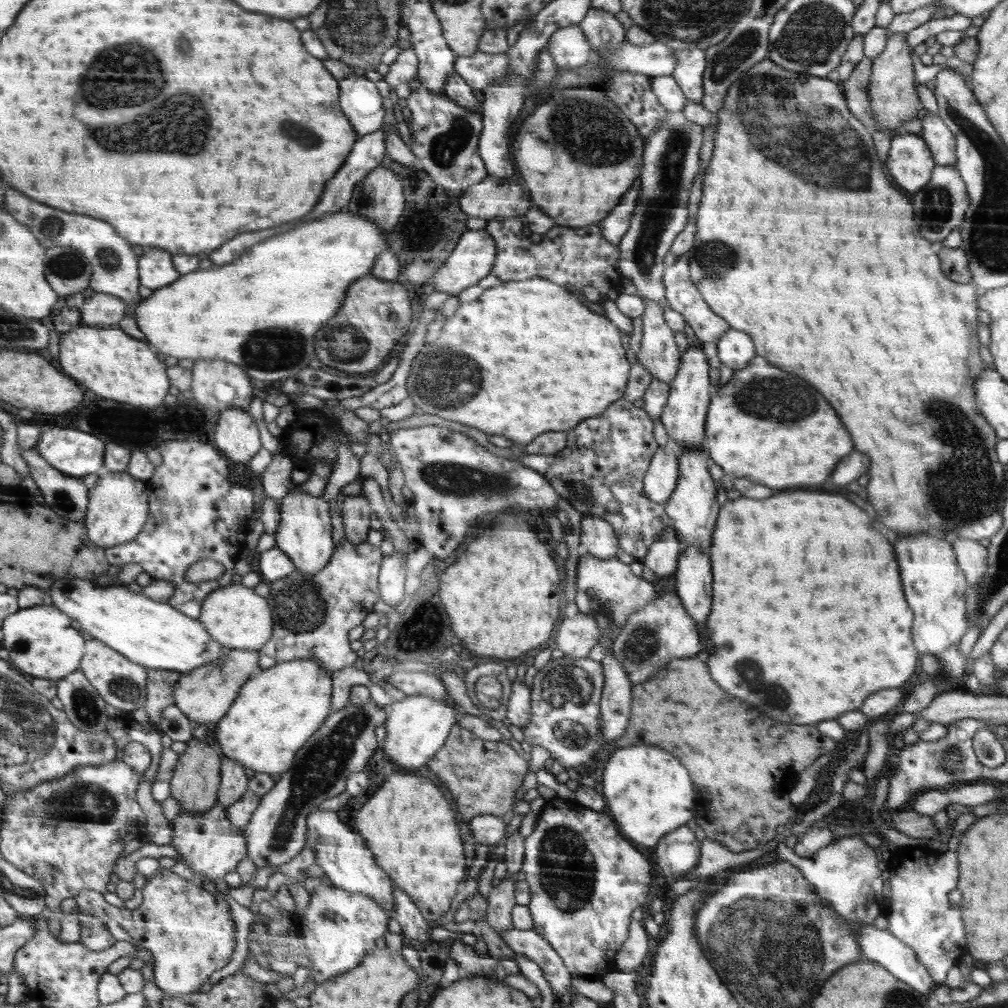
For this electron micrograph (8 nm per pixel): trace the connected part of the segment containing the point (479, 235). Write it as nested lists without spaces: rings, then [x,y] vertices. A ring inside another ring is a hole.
[[[485,229],[484,230],[467,230],[462,234],[458,246],[446,258],[443,266],[438,273],[432,278],[430,288],[434,291],[444,291],[457,295],[460,291],[467,290],[468,287],[475,286],[480,280],[491,275],[495,267],[495,260],[498,258],[498,242]]]

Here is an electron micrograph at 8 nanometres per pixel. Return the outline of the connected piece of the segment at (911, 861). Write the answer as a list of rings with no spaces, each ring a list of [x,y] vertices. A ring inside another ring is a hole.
[[[898,848],[893,851],[889,862],[890,903],[887,914],[889,922],[887,930],[898,937],[906,946],[914,950],[918,960],[928,970],[930,978],[937,984],[946,979],[946,972],[954,968],[956,960],[966,954],[966,930],[960,916],[958,906],[950,906],[948,892],[958,884],[959,854],[946,850],[944,853],[934,852],[927,848]]]

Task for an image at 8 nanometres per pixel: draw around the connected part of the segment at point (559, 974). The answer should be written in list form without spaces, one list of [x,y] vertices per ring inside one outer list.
[[[514,926],[512,930],[504,930],[498,934],[515,953],[526,955],[540,966],[554,993],[560,996],[568,992],[572,976],[564,966],[560,955],[544,936],[538,934],[534,928],[520,930]]]

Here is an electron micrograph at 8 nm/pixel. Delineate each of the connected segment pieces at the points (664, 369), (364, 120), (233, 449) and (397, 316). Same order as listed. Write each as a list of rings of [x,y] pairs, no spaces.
[[[644,297],[643,302],[644,313],[640,316],[643,324],[642,347],[637,353],[636,361],[642,363],[652,373],[653,380],[670,384],[676,377],[678,365],[681,361],[681,355],[674,339],[674,331],[668,327],[664,320],[664,305],[656,303],[656,301],[650,301],[646,297]]]
[[[355,74],[344,78],[340,84],[344,84],[344,96],[339,96],[339,104],[344,104],[344,112],[348,112],[348,120],[359,136],[378,131],[386,116],[378,88],[364,75]]]
[[[236,407],[224,411],[216,428],[216,445],[234,463],[248,462],[260,450],[258,426],[246,409]]]
[[[372,275],[356,280],[348,287],[348,300],[336,320],[328,320],[328,328],[320,328],[316,334],[316,357],[322,364],[344,372],[366,373],[394,350],[398,340],[408,334],[412,322],[412,300],[408,290],[394,281],[382,281]]]

